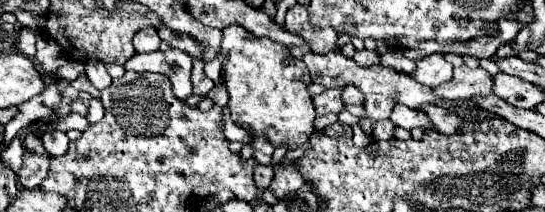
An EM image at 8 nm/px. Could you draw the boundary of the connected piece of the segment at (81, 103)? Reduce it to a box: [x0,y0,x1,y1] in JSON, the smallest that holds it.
[71,93,91,117]

